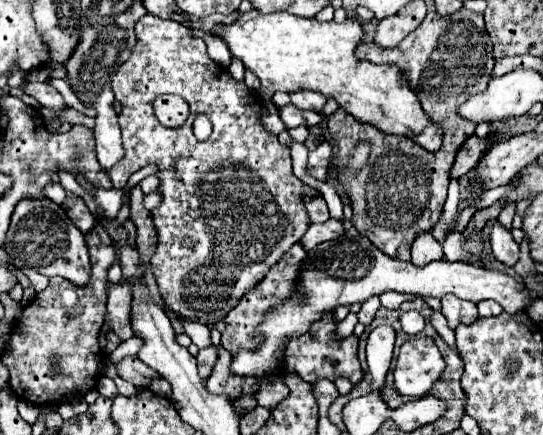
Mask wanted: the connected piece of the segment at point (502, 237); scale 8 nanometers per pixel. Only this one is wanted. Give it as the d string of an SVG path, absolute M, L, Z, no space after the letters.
M498 222L492 224L492 232L490 232L490 244L492 244L492 252L496 256L498 262L506 264L506 266L514 266L518 262L518 244L514 242L510 230L504 230Z

